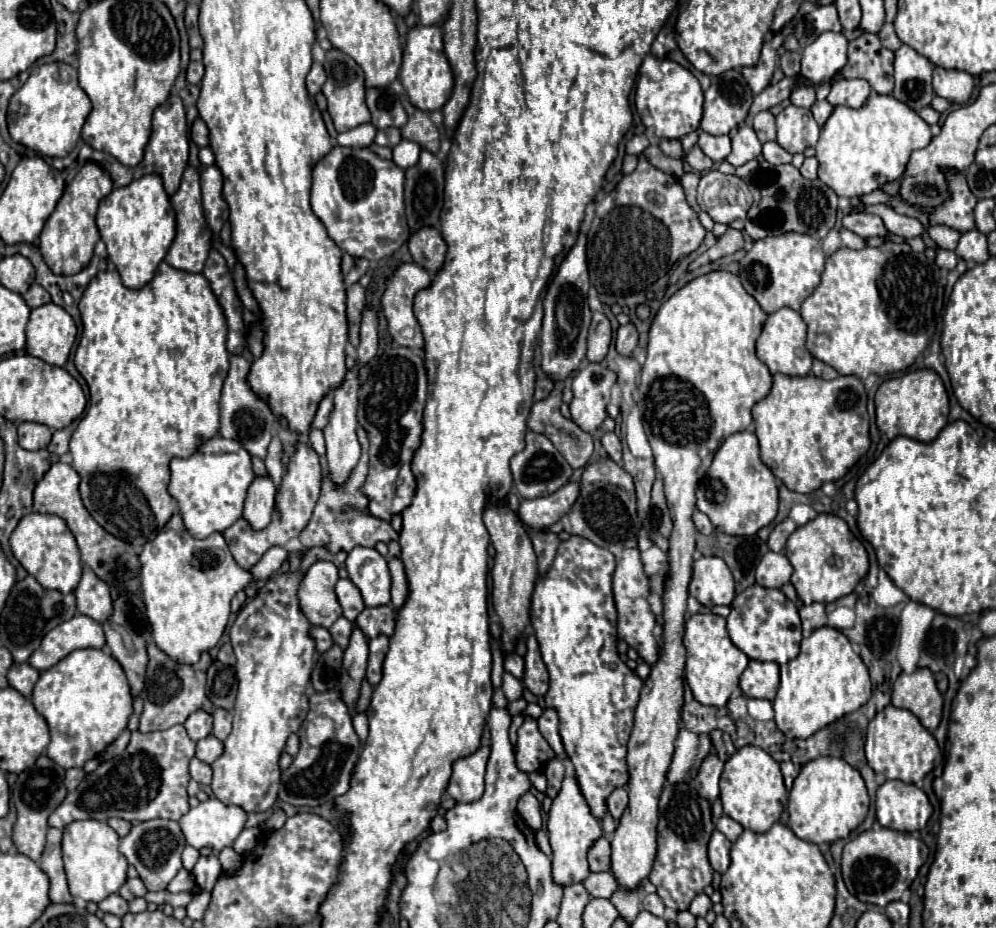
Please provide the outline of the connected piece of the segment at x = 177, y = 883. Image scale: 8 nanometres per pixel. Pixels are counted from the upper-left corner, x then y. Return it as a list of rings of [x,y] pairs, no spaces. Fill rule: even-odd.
[[[184,868],[168,884],[168,892],[186,892],[186,890],[194,890],[194,888],[196,888],[196,882],[194,882],[192,874],[188,870],[184,870]]]

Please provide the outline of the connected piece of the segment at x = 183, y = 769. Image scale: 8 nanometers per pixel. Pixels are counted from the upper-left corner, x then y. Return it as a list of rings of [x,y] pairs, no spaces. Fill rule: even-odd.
[[[182,724],[150,734],[132,732],[132,740],[126,750],[116,758],[102,762],[90,776],[86,776],[80,786],[56,808],[48,824],[64,828],[78,820],[92,818],[106,822],[112,816],[138,822],[152,818],[178,820],[190,810],[186,786],[190,780],[188,762],[194,756],[194,748],[196,744],[188,738]]]

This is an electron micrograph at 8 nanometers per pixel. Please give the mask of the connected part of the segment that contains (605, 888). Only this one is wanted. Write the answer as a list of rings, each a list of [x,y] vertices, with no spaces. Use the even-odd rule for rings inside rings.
[[[592,872],[592,874],[588,874],[588,878],[582,884],[590,892],[590,896],[594,896],[594,898],[596,896],[610,898],[618,888],[618,884],[610,872],[596,872],[596,874]]]

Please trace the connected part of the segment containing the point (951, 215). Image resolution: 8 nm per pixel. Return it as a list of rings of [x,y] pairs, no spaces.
[[[952,174],[948,178],[952,198],[936,210],[936,214],[930,214],[930,224],[946,224],[950,228],[956,228],[958,232],[968,232],[974,228],[974,206],[978,198],[968,190],[968,184],[964,176]]]

